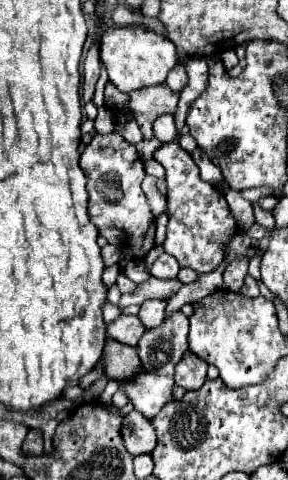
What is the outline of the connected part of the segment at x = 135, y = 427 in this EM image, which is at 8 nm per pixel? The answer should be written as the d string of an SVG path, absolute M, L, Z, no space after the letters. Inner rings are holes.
M132 410L130 414L124 416L120 432L122 432L122 440L126 444L126 450L132 456L150 454L156 446L154 426L138 410Z

